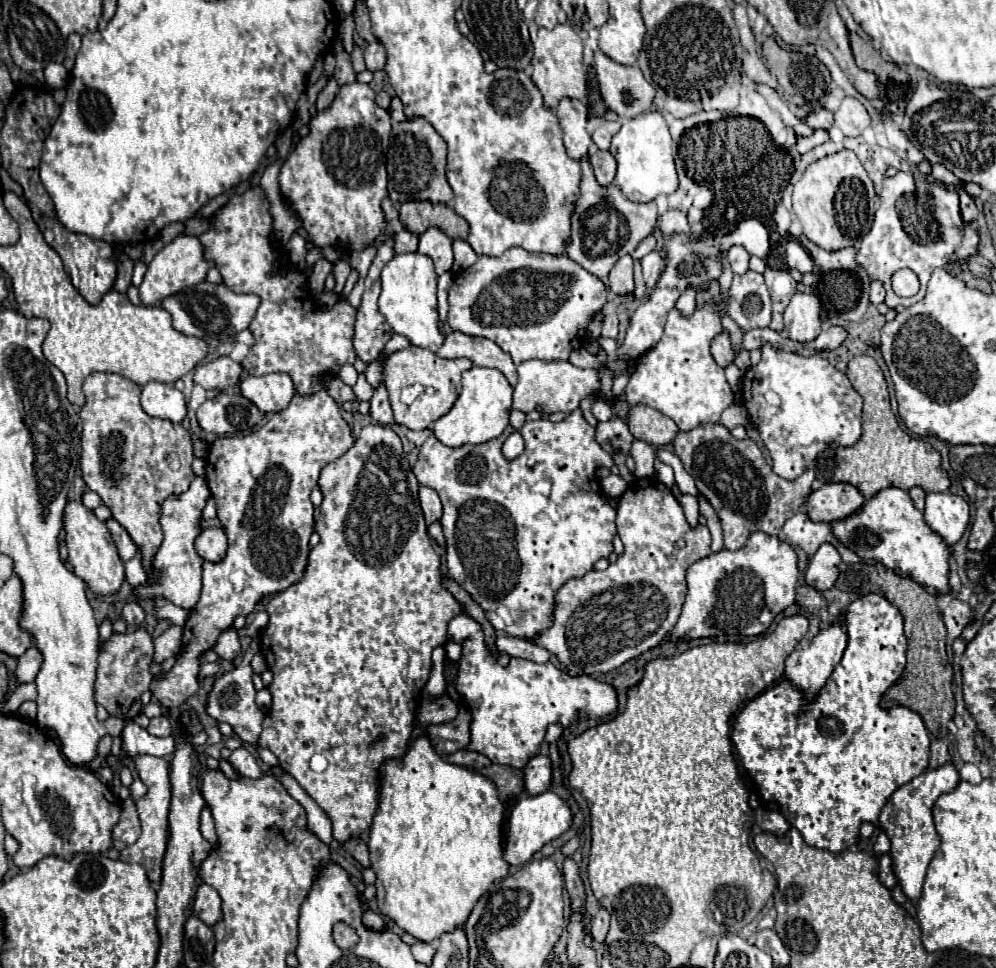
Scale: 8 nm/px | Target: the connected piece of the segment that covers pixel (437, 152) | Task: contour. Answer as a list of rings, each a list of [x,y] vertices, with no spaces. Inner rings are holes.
[[[424,118],[392,124],[390,150],[386,154],[386,168],[388,168],[388,192],[394,204],[406,202],[406,200],[430,200],[430,202],[448,204],[454,198],[452,188],[444,174],[446,142]]]

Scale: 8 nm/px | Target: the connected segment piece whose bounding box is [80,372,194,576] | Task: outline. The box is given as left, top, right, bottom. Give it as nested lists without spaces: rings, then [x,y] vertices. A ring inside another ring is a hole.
[[[90,374],[84,380],[84,396],[86,404],[82,406],[80,418],[84,422],[82,430],[82,474],[84,482],[90,490],[98,492],[106,508],[112,512],[112,516],[128,530],[136,546],[142,550],[144,568],[152,576],[152,556],[156,554],[156,548],[160,548],[162,540],[162,528],[160,528],[160,504],[170,494],[186,492],[190,486],[190,478],[194,478],[192,472],[192,460],[194,450],[190,442],[190,434],[180,426],[172,424],[168,420],[152,418],[148,416],[140,406],[140,386],[132,380],[120,376],[120,374]]]

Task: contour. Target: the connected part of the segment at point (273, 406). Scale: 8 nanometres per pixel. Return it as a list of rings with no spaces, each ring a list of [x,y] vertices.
[[[284,372],[266,376],[248,376],[242,380],[240,388],[242,396],[254,402],[264,414],[284,410],[296,392],[292,378]]]

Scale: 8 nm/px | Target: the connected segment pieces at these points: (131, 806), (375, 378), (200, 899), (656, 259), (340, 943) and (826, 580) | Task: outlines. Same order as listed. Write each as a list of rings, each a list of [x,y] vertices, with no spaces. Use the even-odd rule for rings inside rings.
[[[126,798],[122,802],[122,814],[118,824],[112,830],[112,842],[114,848],[120,852],[126,846],[132,846],[140,836],[140,820],[138,820],[138,810],[132,798]]]
[[[374,360],[368,366],[368,382],[376,388],[376,384],[380,384],[380,380],[382,380],[382,362],[380,360]]]
[[[208,884],[198,886],[196,900],[194,900],[194,916],[198,916],[208,926],[214,926],[220,920],[220,916],[222,916],[220,896],[212,886],[208,886]]]
[[[650,252],[642,258],[642,270],[644,270],[644,282],[648,288],[656,286],[656,280],[660,276],[664,268],[664,258],[660,256],[660,252]]]
[[[340,922],[340,924],[334,926],[332,936],[334,936],[336,946],[342,948],[342,950],[350,950],[350,948],[354,946],[354,942],[356,942],[356,938],[354,938],[354,928],[348,926],[348,924],[344,924],[344,922]]]
[[[822,544],[818,552],[810,558],[810,564],[806,568],[806,584],[824,592],[830,590],[840,574],[840,554],[832,544]]]

